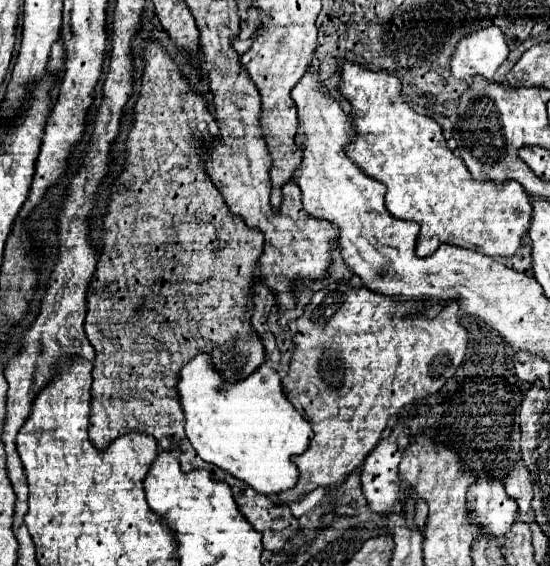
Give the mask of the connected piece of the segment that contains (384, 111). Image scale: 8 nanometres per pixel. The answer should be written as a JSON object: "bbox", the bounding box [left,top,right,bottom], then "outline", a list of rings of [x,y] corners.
{"bbox":[340,62,532,256],"outline":[[[352,62],[344,64],[340,92],[354,108],[354,126],[358,130],[358,138],[346,146],[348,158],[364,174],[386,184],[386,208],[392,216],[420,224],[420,240],[416,242],[418,256],[430,256],[444,242],[486,256],[514,256],[522,248],[522,238],[528,234],[532,222],[532,202],[524,188],[514,180],[504,186],[474,180],[462,158],[446,146],[442,128],[432,118],[416,114],[404,104],[400,86],[400,80],[388,72],[370,72]]]}

